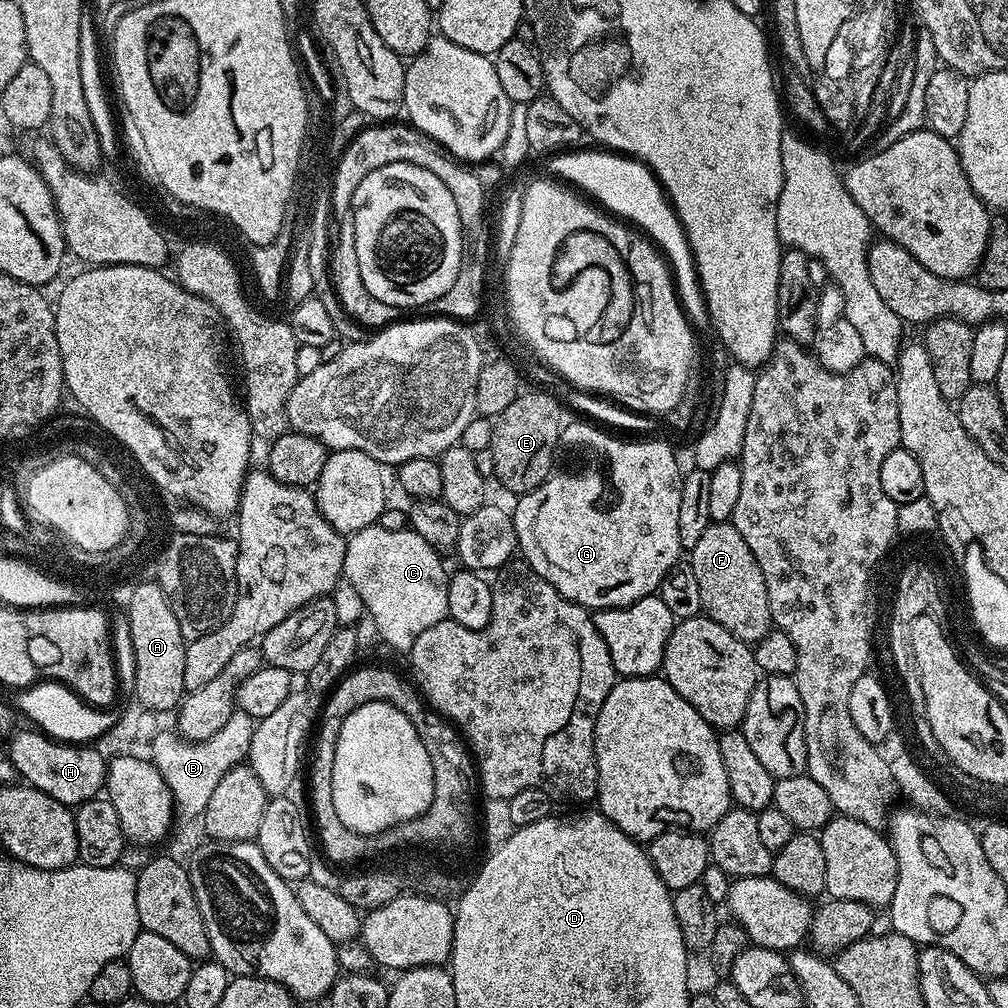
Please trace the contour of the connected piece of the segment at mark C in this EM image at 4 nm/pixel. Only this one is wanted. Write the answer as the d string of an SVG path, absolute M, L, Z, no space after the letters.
M374 523L351 533L344 545L344 575L356 596L368 607L376 632L398 651L407 653L414 646L414 638L422 630L430 630L448 615L446 590L448 576L444 572L441 553L417 532L395 532Z

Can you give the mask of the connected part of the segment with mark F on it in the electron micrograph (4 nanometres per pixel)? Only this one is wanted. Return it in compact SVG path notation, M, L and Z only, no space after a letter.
M732 523L708 524L702 538L698 538L698 546L690 550L690 556L702 593L703 615L718 622L718 626L726 626L730 634L745 640L749 646L755 645L766 633L773 631L766 578L750 546L746 546L746 538L738 534Z

